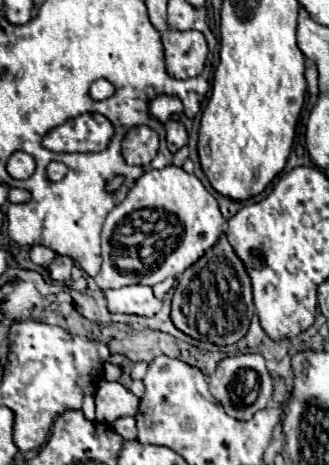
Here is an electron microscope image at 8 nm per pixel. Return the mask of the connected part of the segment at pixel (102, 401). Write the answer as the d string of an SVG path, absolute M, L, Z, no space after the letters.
M101 381L95 391L95 403L97 403L97 421L111 425L119 417L135 415L139 407L139 399L125 389L121 383L113 381Z

